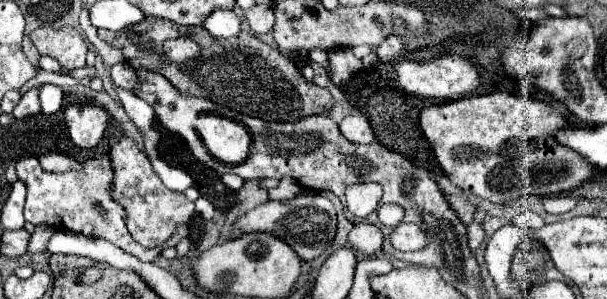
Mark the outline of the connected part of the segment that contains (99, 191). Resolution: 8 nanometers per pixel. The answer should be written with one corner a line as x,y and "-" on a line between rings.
97,154
81,162
79,170
69,170
61,174
47,174
41,170
37,158
21,158
17,162
17,176
27,182
27,204
25,220
31,224
49,224
55,228
73,230
85,236
95,236
109,240
127,254
137,256
141,262
153,262
165,246
175,246
187,236
187,226
177,226
175,234
159,248
143,248
127,232
127,214
119,202
113,202
113,162
109,154

